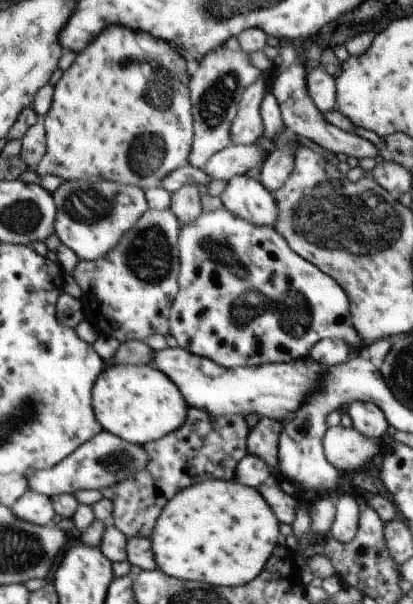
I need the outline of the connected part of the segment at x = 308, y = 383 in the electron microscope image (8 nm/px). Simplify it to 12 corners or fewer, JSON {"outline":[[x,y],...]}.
{"outline":[[180,347],[152,366],[189,407],[280,422],[316,391],[310,355],[226,369]]}

